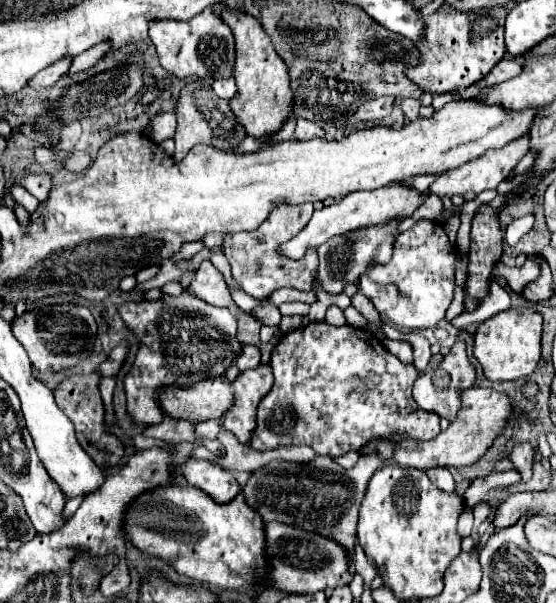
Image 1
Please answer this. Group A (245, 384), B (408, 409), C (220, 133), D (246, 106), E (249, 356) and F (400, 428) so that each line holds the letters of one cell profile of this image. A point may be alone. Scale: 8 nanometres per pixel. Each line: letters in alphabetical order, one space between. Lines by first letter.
A
B F
C
D
E

